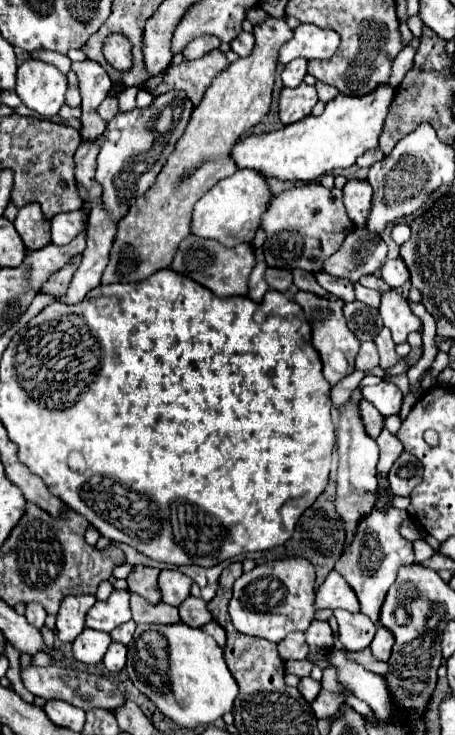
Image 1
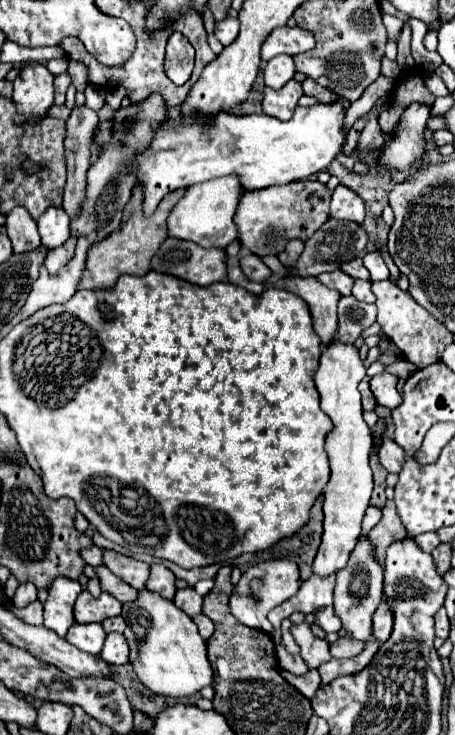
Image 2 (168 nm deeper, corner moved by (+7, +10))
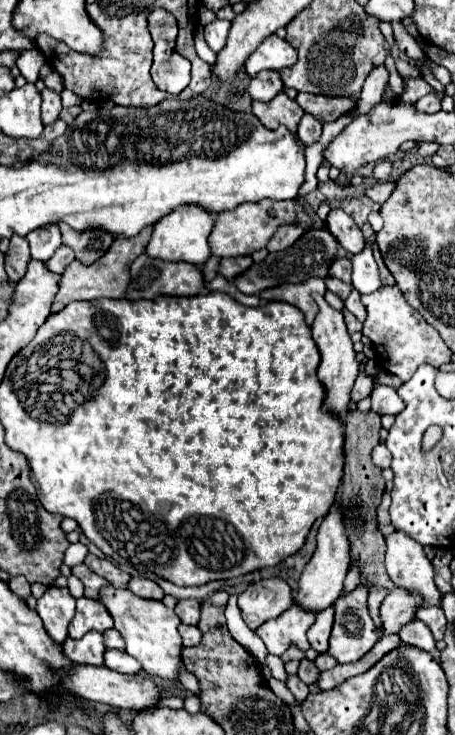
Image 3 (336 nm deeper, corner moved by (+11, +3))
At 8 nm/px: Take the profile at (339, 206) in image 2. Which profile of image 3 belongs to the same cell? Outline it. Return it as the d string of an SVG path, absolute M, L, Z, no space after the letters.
M333 209L327 215L327 229L329 233L341 243L341 247L347 253L361 253L365 247L365 237L359 229L359 225L343 211L343 209Z

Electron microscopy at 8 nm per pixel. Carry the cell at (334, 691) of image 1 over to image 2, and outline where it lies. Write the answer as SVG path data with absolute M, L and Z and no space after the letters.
M369 640L367 648L359 656L355 656L355 658L349 658L349 660L337 660L337 658L333 658L333 660L321 664L317 668L319 674L321 674L321 686L327 686L331 680L335 680L339 676L351 676L351 674L361 672L371 662L371 658L377 652L377 648L379 648L379 642Z

